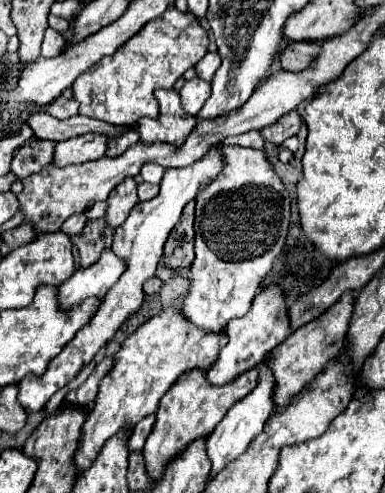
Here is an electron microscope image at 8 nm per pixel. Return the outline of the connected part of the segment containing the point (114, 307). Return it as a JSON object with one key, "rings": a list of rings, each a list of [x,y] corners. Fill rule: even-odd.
{"rings":[[[211,149],[205,157],[195,161],[189,167],[181,169],[167,169],[161,181],[161,193],[155,199],[141,201],[133,207],[129,217],[125,219],[123,225],[115,229],[115,239],[113,239],[113,251],[125,259],[127,271],[121,275],[121,279],[111,287],[111,291],[103,297],[103,305],[95,313],[89,325],[85,325],[75,339],[49,363],[47,371],[41,377],[23,377],[19,383],[19,403],[25,407],[25,411],[35,413],[45,407],[45,403],[51,399],[53,393],[57,393],[61,387],[65,387],[91,359],[93,355],[105,347],[109,339],[119,331],[119,327],[143,305],[143,283],[155,275],[155,269],[159,265],[159,259],[163,255],[163,245],[171,233],[171,229],[177,225],[183,207],[195,199],[197,191],[207,185],[219,171],[223,169],[221,161],[221,149]]]}

